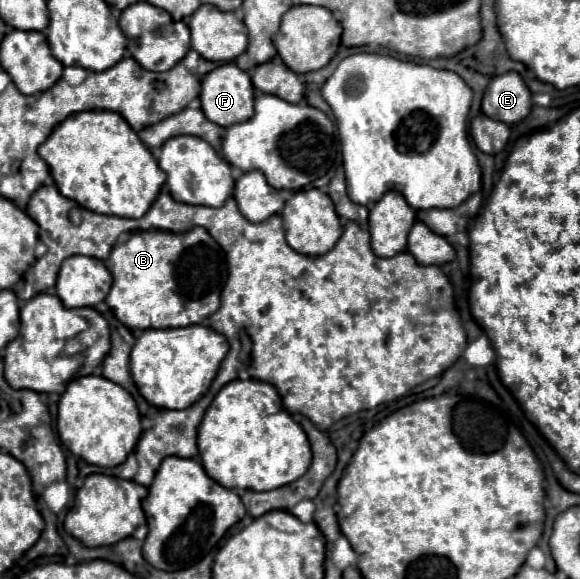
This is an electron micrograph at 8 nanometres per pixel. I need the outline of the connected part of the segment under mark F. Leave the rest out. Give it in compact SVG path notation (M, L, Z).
M235 63L219 65L217 69L209 71L201 81L201 109L205 117L221 127L229 127L241 121L247 121L253 115L253 85L249 73L241 71Z

